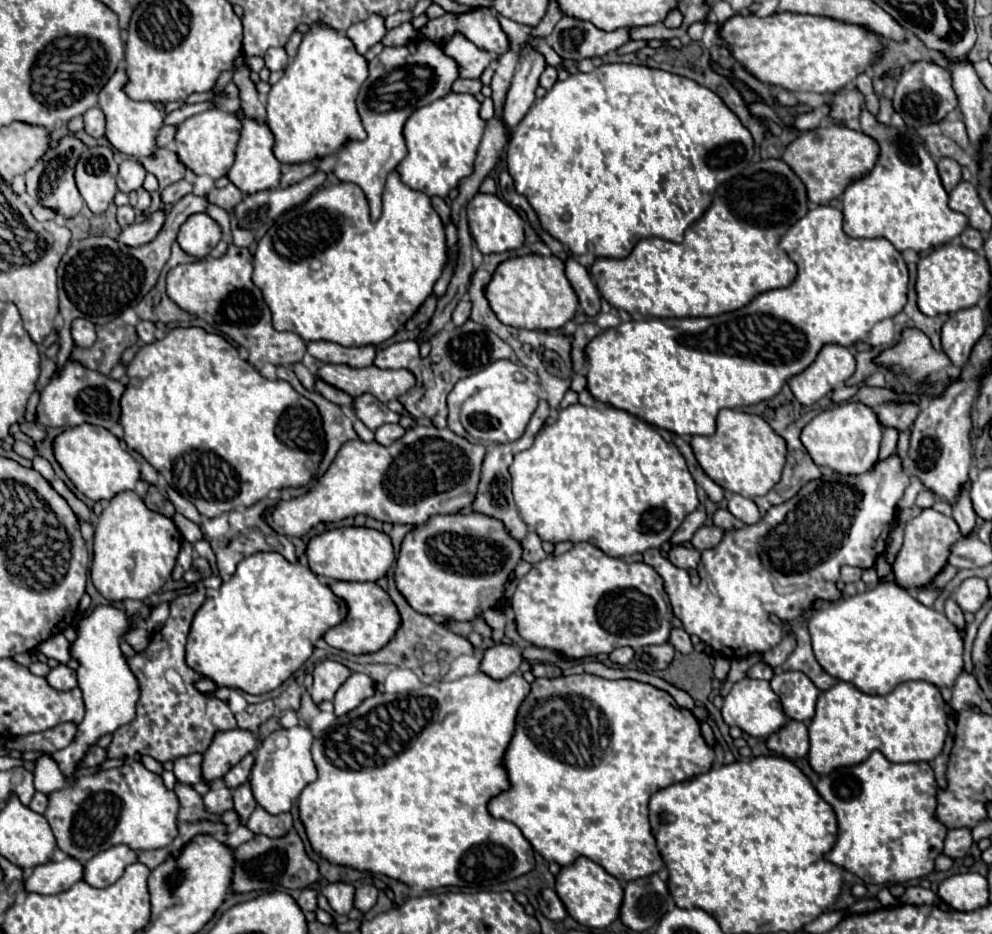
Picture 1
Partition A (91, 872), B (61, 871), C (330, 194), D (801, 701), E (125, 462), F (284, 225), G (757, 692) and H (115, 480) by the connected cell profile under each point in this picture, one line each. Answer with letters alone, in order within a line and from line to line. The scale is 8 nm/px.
A
B
C F
D
E H
G

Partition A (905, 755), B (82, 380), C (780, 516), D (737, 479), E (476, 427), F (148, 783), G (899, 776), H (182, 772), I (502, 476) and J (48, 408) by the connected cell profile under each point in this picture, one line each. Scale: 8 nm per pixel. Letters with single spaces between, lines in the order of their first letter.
A
B J
C
D
E
F
G
H
I

